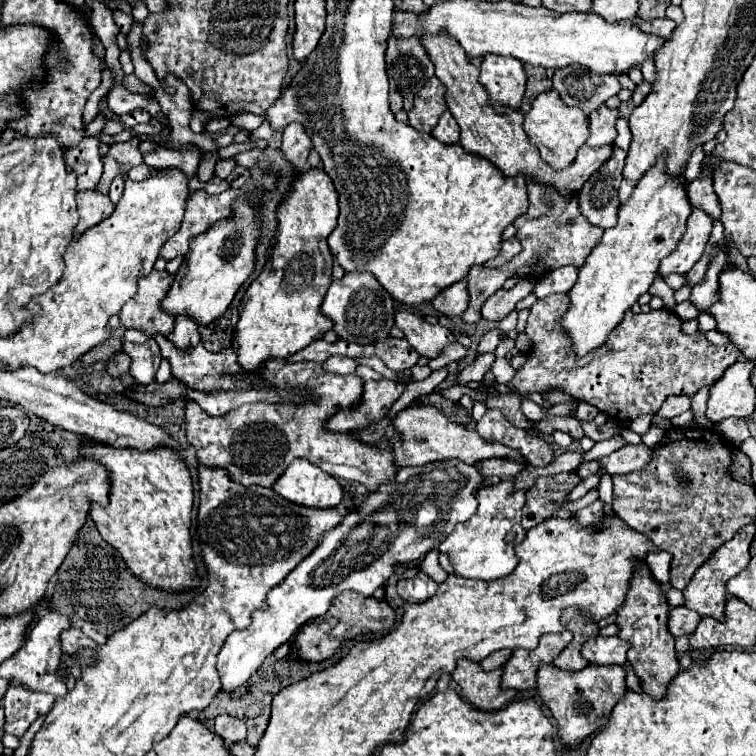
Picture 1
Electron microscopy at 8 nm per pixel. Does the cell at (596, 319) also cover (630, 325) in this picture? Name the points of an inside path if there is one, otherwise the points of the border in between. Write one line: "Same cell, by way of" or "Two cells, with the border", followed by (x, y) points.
Two cells, with the border (584, 357), (601, 347), (601, 344), (605, 342), (607, 336), (611, 333), (611, 330), (620, 324), (625, 312), (631, 309)

